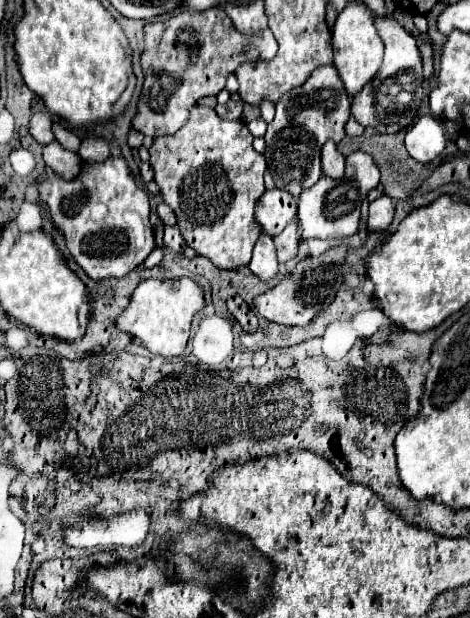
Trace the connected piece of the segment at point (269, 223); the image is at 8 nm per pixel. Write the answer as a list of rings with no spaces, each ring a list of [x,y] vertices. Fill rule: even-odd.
[[[271,190],[265,192],[263,198],[259,198],[259,206],[255,208],[255,218],[261,224],[263,232],[269,234],[271,238],[275,238],[287,224],[291,224],[297,216],[297,198],[291,198],[291,194],[287,194],[285,190]]]

